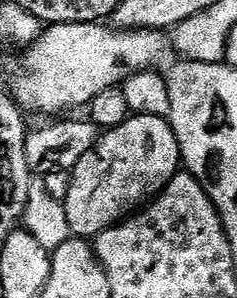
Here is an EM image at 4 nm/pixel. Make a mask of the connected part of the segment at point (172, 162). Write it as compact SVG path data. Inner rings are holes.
M133 114L118 128L102 131L95 146L87 150L87 154L83 154L83 158L79 158L77 165L71 169L71 190L67 190L67 198L63 201L70 233L77 238L95 238L103 230L120 224L134 210L156 198L181 167L179 142L175 138L175 130L164 116Z

